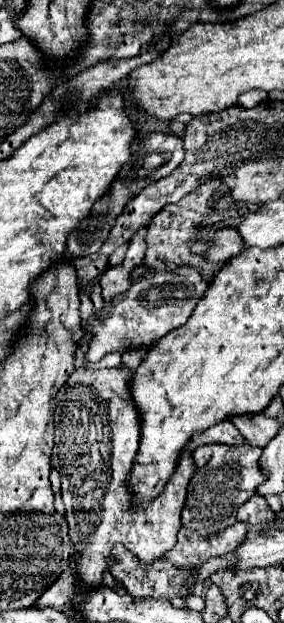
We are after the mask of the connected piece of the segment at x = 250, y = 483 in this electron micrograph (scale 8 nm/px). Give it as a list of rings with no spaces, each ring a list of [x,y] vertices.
[[[219,443],[203,445],[193,451],[195,459],[195,475],[189,481],[187,501],[183,507],[183,527],[191,527],[191,531],[199,531],[203,535],[217,533],[229,525],[233,525],[237,507],[243,505],[263,483],[263,471],[259,471],[259,447],[251,447],[245,443],[243,447],[219,447]]]

